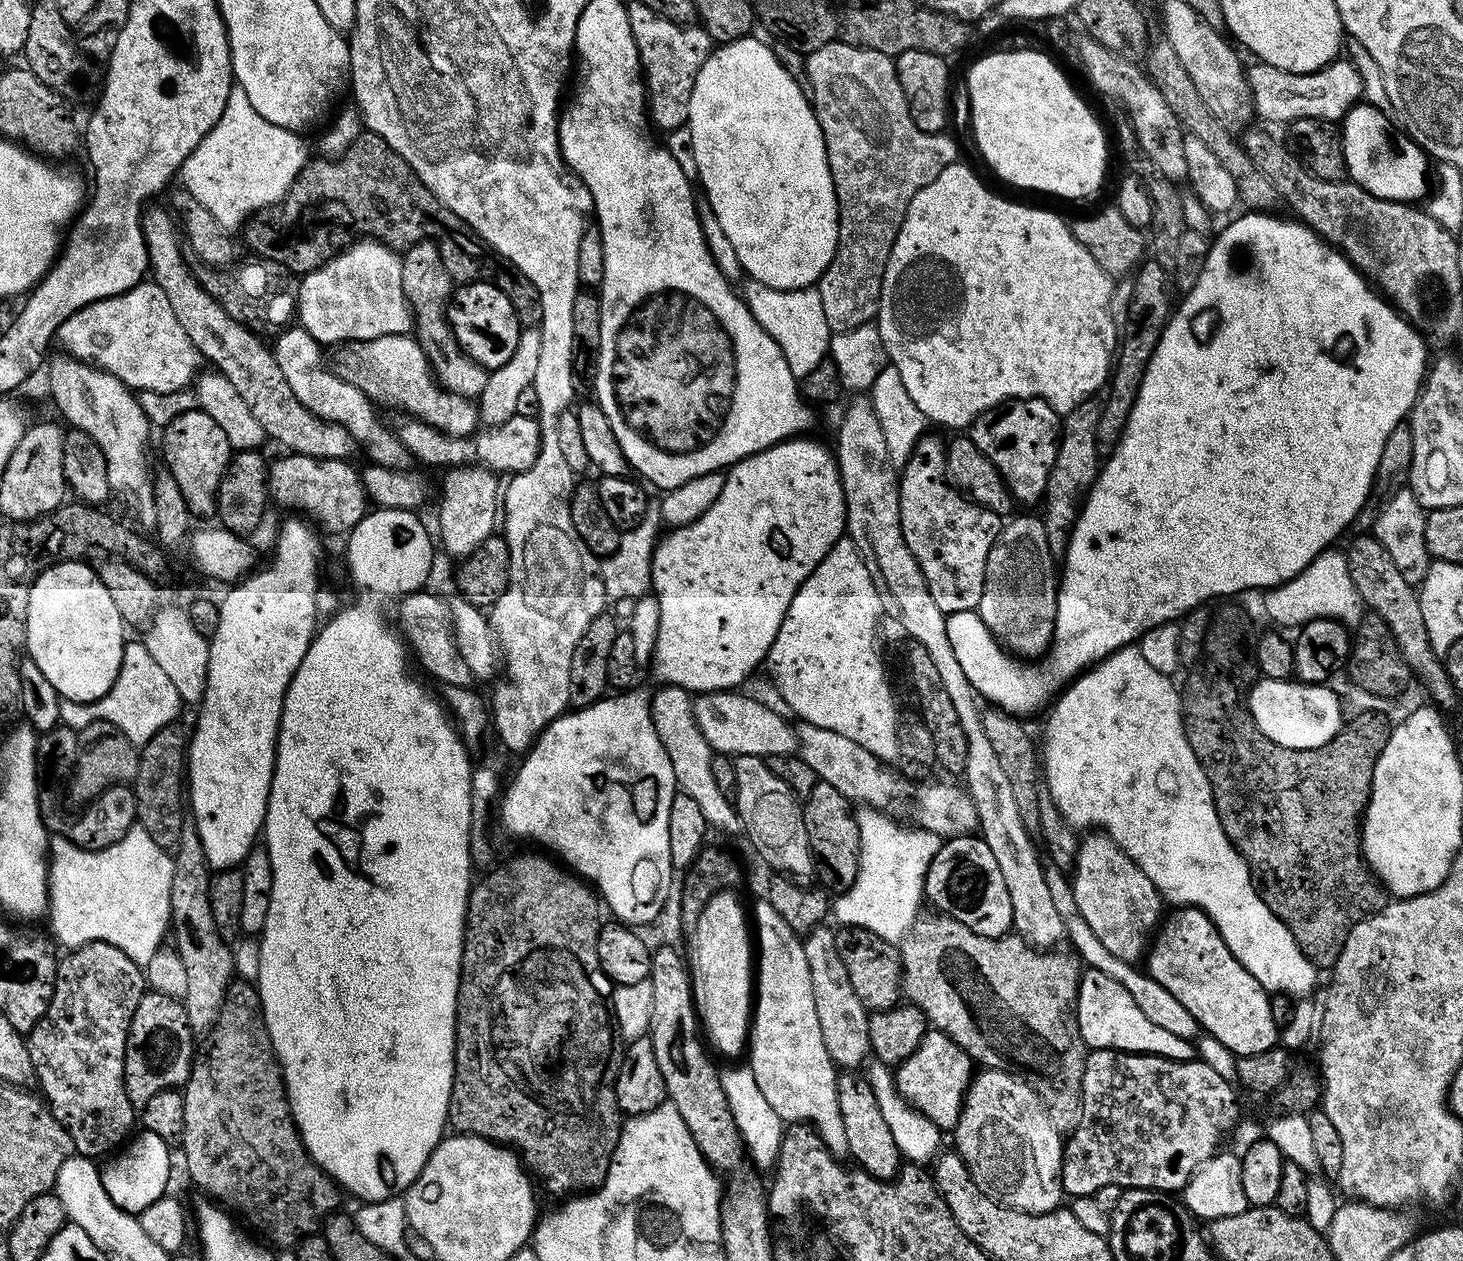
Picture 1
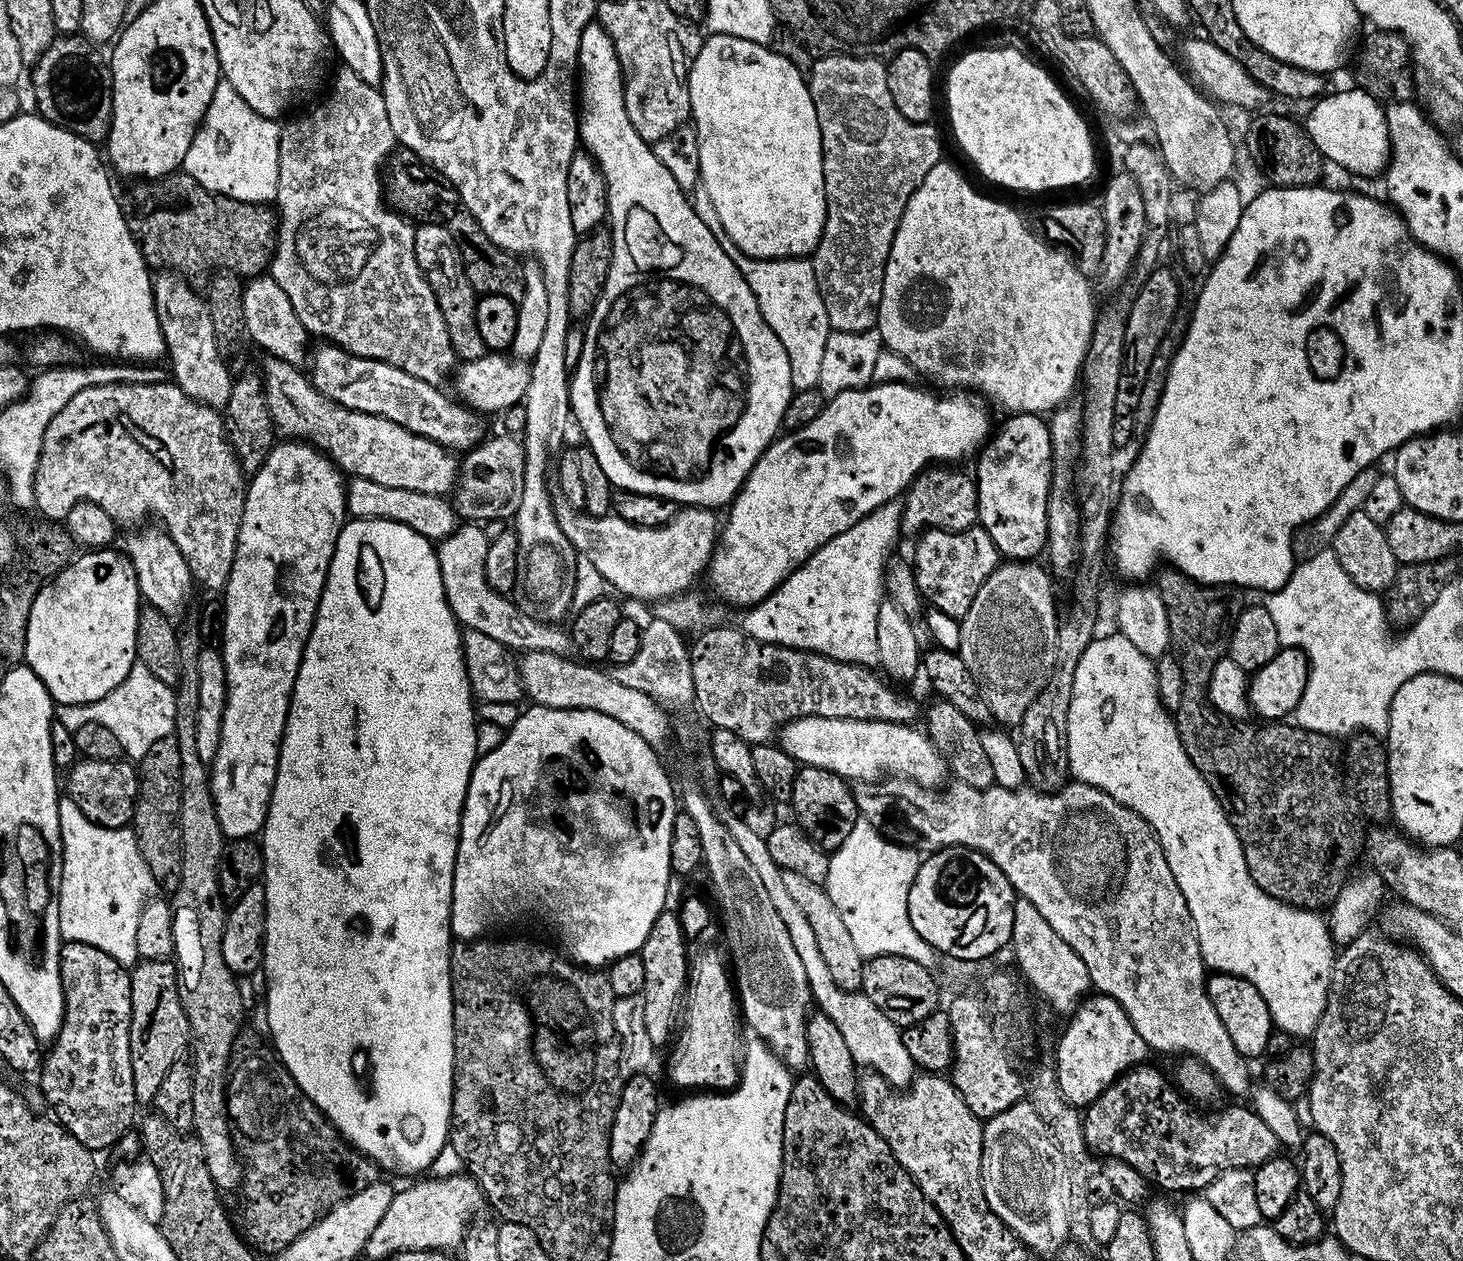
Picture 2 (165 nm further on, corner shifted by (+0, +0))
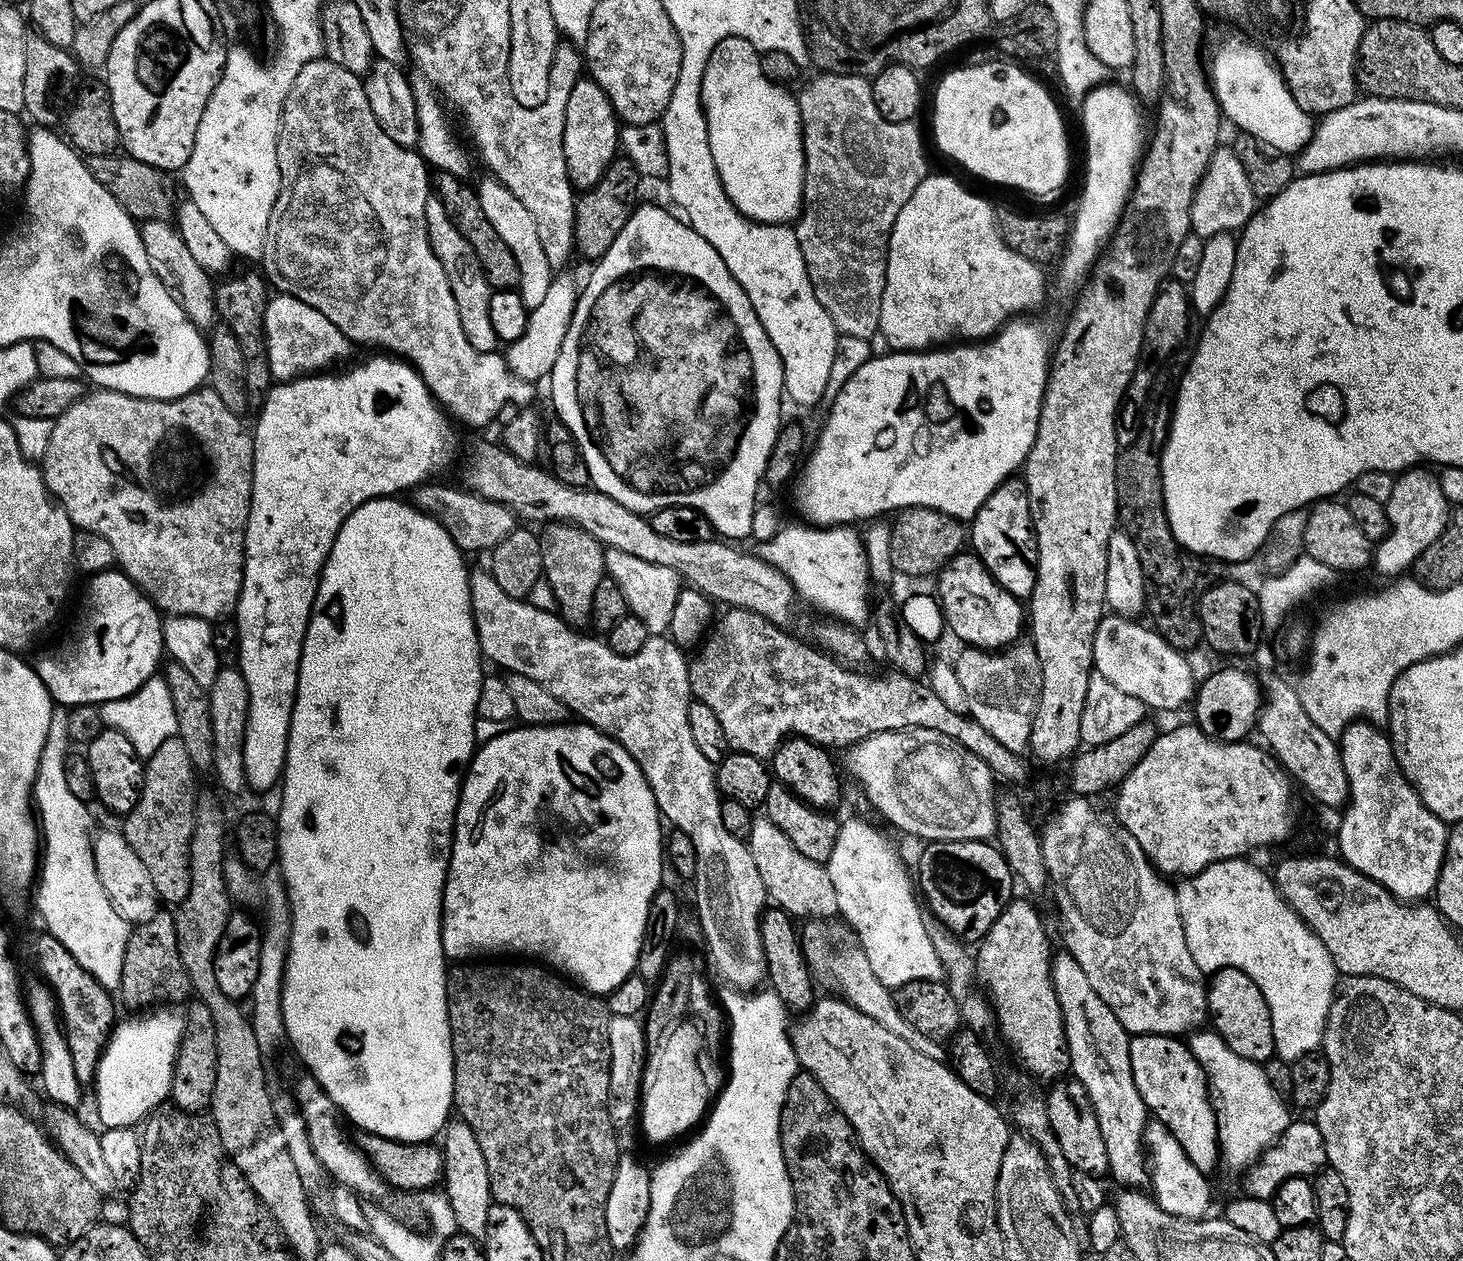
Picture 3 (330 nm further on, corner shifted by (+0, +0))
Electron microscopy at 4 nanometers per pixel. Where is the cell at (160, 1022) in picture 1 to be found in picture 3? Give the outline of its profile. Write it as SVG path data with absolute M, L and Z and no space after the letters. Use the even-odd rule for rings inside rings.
M158 910L145 924L135 925L129 931L128 941L126 942L126 954L122 958L122 974L120 975L120 986L118 996L124 999L124 1004L128 1008L147 1009L150 1006L180 1006L189 999L192 992L192 984L188 980L186 970L182 966L180 957L180 947L176 937L176 921L171 911Z

